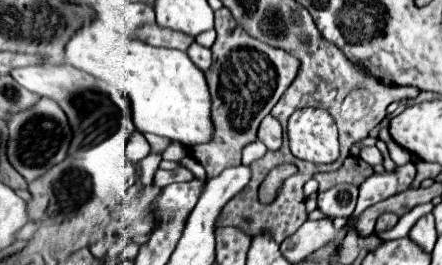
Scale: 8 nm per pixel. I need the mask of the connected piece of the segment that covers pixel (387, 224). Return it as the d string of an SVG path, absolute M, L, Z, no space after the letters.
M382 214L376 222L376 232L386 232L386 230L392 230L398 222L398 216L396 214Z

